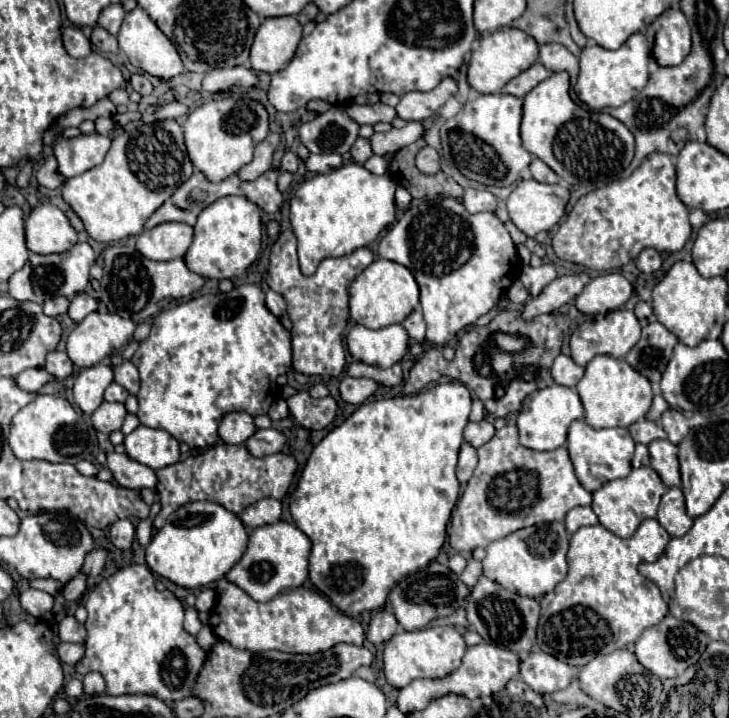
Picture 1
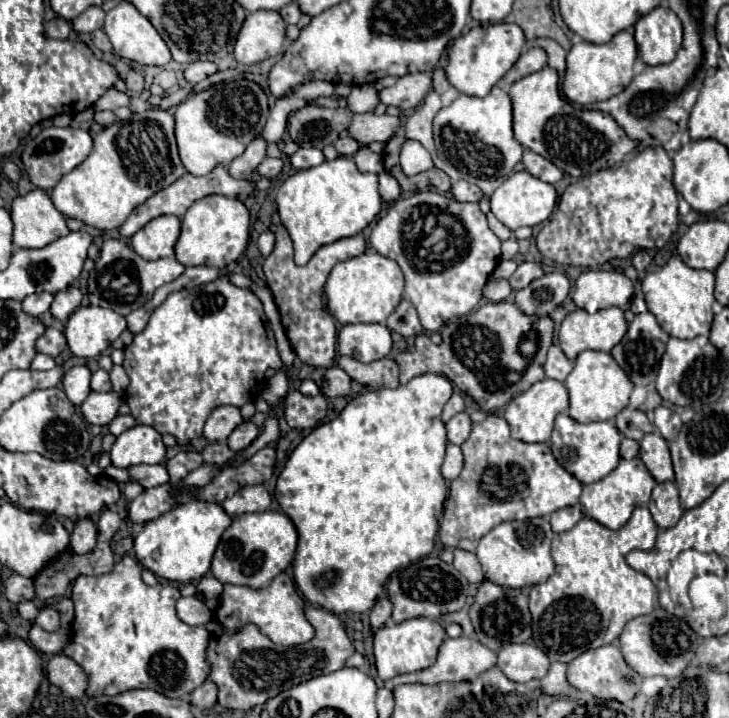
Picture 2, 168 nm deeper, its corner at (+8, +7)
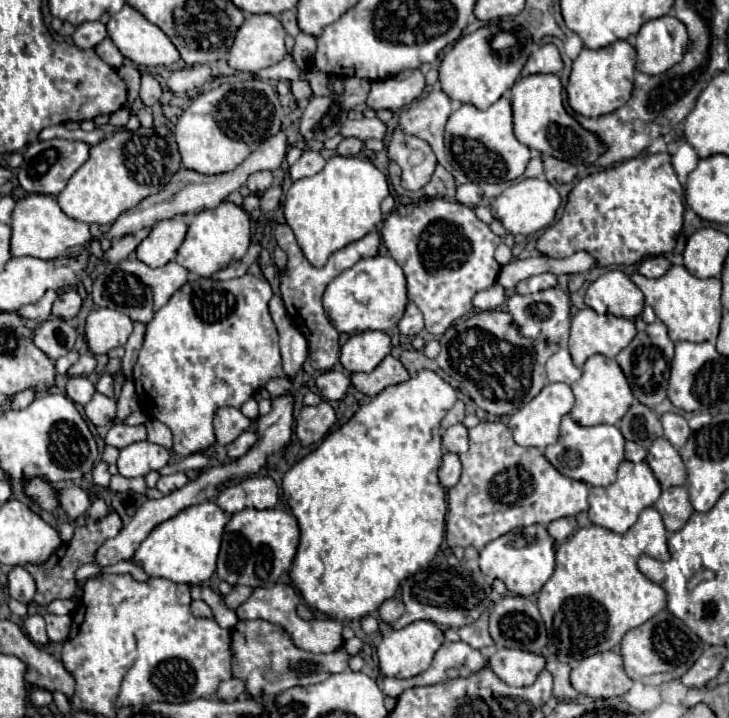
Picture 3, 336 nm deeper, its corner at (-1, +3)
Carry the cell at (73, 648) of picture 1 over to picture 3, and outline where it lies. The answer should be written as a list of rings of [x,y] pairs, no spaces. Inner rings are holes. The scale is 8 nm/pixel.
[[[32,614],[32,616],[26,616],[24,618],[24,628],[30,636],[30,640],[34,644],[48,644],[48,638],[46,638],[46,624],[44,624],[44,618],[40,614]]]

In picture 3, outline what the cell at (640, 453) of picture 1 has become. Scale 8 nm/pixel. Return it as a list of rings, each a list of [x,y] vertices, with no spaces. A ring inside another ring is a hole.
[[[626,442],[626,458],[630,462],[642,462],[646,458],[646,448],[638,446],[636,442]]]

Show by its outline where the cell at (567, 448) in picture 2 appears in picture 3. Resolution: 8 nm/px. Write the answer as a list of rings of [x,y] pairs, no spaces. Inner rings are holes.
[[[570,416],[562,418],[560,438],[554,446],[544,450],[546,460],[564,476],[572,480],[580,480],[592,486],[608,486],[616,478],[616,470],[624,460],[624,436],[618,426],[600,424],[600,426],[578,426]]]

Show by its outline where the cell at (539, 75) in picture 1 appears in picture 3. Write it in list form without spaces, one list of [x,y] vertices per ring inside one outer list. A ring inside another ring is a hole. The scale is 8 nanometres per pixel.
[[[544,44],[540,46],[526,62],[524,70],[522,70],[522,76],[528,76],[528,74],[538,74],[538,72],[544,72],[544,74],[560,74],[562,70],[562,58],[558,54],[558,48],[554,44]]]

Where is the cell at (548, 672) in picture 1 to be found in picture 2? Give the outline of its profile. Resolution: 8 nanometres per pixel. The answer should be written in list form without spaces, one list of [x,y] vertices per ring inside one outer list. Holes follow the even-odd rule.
[[[535,644],[503,646],[497,658],[497,666],[513,682],[529,682],[535,678],[541,680],[551,666],[549,658]]]

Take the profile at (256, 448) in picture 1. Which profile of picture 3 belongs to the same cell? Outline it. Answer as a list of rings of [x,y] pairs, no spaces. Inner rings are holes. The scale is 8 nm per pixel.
[[[246,430],[246,432],[242,432],[234,442],[230,442],[228,446],[226,446],[226,450],[228,450],[228,456],[232,458],[232,460],[236,460],[236,458],[242,458],[252,446],[254,446],[254,442],[258,440],[258,436],[256,436],[256,432],[252,432],[252,430]]]

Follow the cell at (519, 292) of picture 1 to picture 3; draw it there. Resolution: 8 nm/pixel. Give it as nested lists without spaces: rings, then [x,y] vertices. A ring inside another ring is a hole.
[[[494,284],[486,290],[480,290],[472,298],[472,306],[476,310],[494,310],[494,308],[500,308],[504,302],[506,302],[506,290],[500,284]]]

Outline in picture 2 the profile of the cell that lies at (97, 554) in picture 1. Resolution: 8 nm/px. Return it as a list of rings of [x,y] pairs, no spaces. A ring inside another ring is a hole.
[[[75,526],[71,534],[71,550],[75,554],[87,554],[97,544],[97,528],[95,526]]]

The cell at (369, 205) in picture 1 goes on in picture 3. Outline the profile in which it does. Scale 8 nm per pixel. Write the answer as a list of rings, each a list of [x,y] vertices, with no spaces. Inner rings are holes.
[[[332,156],[322,172],[300,178],[290,186],[284,202],[284,218],[308,262],[314,268],[322,268],[330,254],[360,240],[382,222],[380,204],[388,194],[386,176],[370,160]]]

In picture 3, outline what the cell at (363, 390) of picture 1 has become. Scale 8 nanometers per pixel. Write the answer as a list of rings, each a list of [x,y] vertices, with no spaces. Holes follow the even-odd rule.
[[[326,370],[316,378],[316,388],[324,400],[342,400],[350,386],[350,378],[338,370]]]

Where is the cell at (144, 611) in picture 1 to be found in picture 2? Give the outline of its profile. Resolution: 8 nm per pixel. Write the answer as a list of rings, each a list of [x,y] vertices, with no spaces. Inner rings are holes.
[[[123,556],[115,564],[113,572],[101,576],[79,576],[73,582],[71,598],[75,602],[73,636],[69,646],[63,650],[65,656],[73,658],[89,676],[87,696],[97,694],[119,694],[133,688],[151,688],[167,698],[185,700],[197,686],[201,686],[209,674],[205,662],[205,646],[209,644],[209,632],[203,626],[187,626],[175,614],[175,602],[179,600],[179,590],[173,584],[161,582],[157,586],[147,586],[141,580],[141,566],[135,558]]]

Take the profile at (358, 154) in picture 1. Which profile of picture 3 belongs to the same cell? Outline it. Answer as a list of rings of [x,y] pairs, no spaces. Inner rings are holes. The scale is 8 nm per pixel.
[[[344,138],[344,140],[338,144],[336,152],[338,152],[340,156],[356,156],[362,148],[364,148],[362,140],[358,140],[358,138]]]

